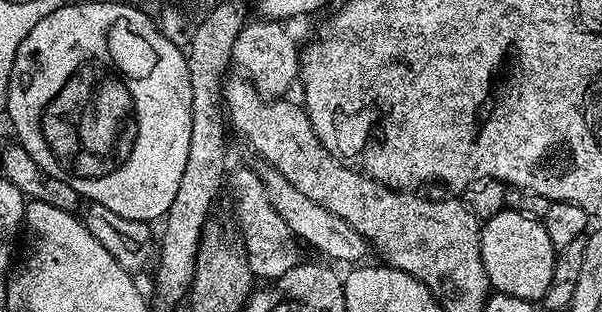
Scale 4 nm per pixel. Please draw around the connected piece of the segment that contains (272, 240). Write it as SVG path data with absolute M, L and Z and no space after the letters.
M237 171L233 175L233 203L237 206L235 227L242 241L245 251L249 255L249 267L258 280L269 279L275 281L287 273L287 269L295 269L295 265L302 262L303 255L297 245L292 229L275 213L275 205L267 197L267 188L263 185L260 174L254 171Z

